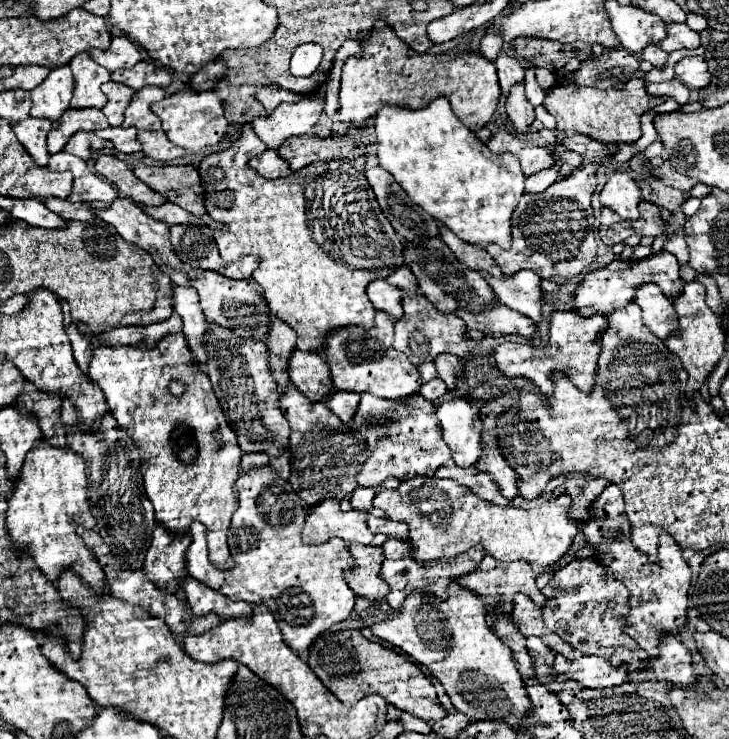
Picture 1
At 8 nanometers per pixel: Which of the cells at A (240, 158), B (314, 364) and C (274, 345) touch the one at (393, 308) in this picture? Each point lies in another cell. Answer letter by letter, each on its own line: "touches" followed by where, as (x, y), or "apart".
A: touches (366, 292)
B: apart
C: apart

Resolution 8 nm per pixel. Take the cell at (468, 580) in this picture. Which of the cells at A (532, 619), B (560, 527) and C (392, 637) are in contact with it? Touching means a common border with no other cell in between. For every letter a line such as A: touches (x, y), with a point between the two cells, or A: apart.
A: touches (527, 596)
B: touches (508, 560)
C: touches (473, 592)

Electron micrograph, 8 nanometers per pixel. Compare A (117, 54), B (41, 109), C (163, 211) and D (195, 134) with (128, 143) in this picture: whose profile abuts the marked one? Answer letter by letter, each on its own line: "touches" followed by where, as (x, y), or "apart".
A: apart
B: apart
C: apart
D: apart

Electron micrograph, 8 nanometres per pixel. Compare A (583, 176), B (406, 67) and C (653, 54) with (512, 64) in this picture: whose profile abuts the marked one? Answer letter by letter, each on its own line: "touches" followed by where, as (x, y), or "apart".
A: apart
B: touches (498, 78)
C: apart

